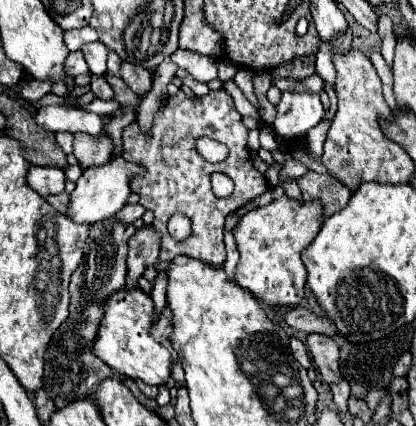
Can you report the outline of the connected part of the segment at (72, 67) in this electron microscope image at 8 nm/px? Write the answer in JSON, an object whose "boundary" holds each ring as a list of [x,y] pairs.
{"boundary":[[[78,50],[78,52],[70,52],[70,54],[66,56],[64,66],[66,66],[66,76],[68,76],[68,78],[72,76],[72,82],[68,84],[68,90],[74,88],[74,78],[76,78],[78,74],[90,74],[88,64],[86,64],[86,60],[84,60],[84,56],[82,56],[80,50]]]}

